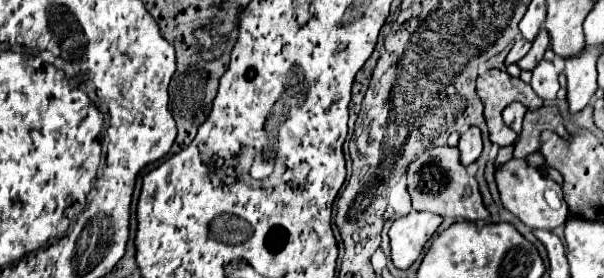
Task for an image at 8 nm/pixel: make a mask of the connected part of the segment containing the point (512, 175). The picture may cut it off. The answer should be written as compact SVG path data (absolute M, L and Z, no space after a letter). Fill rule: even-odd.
M509 160L503 168L499 168L495 180L501 194L501 204L531 230L555 230L567 222L569 210L563 200L561 186L555 180L541 176L537 168L529 168L525 160Z

